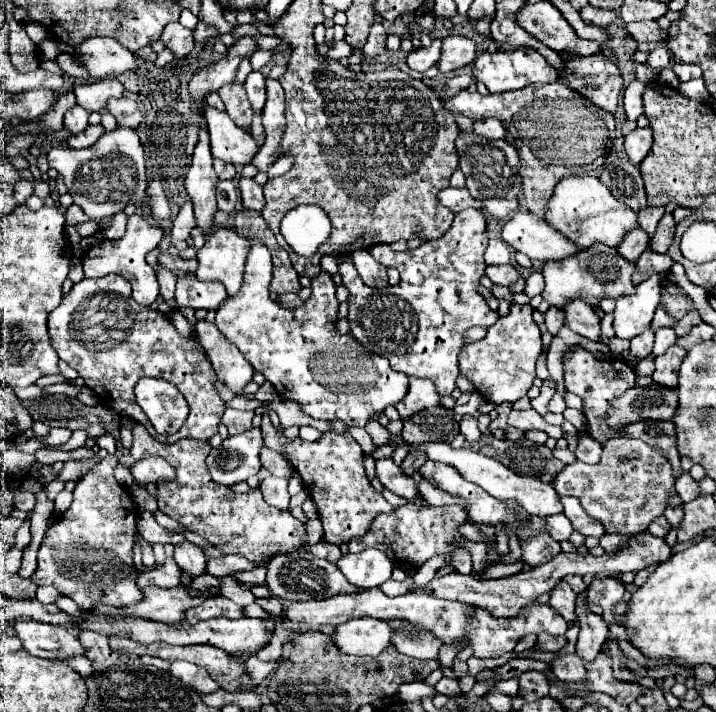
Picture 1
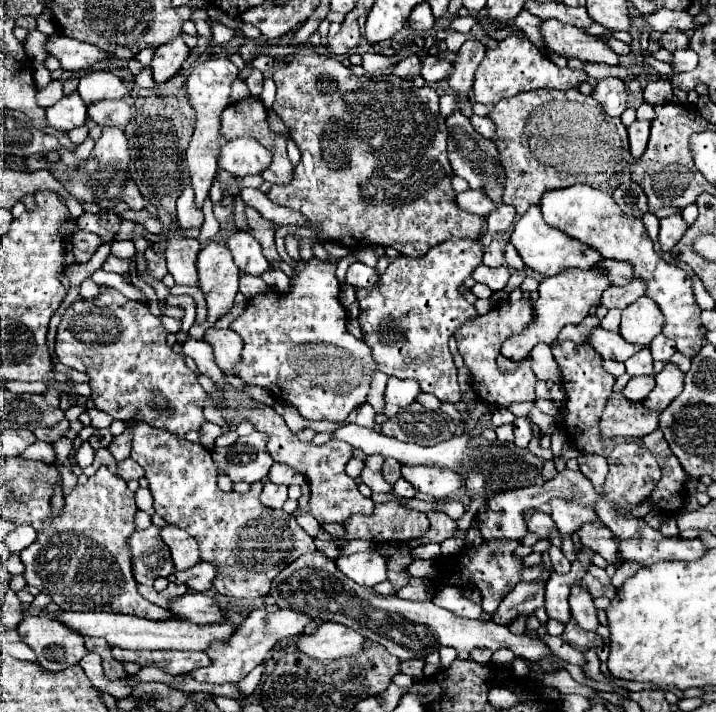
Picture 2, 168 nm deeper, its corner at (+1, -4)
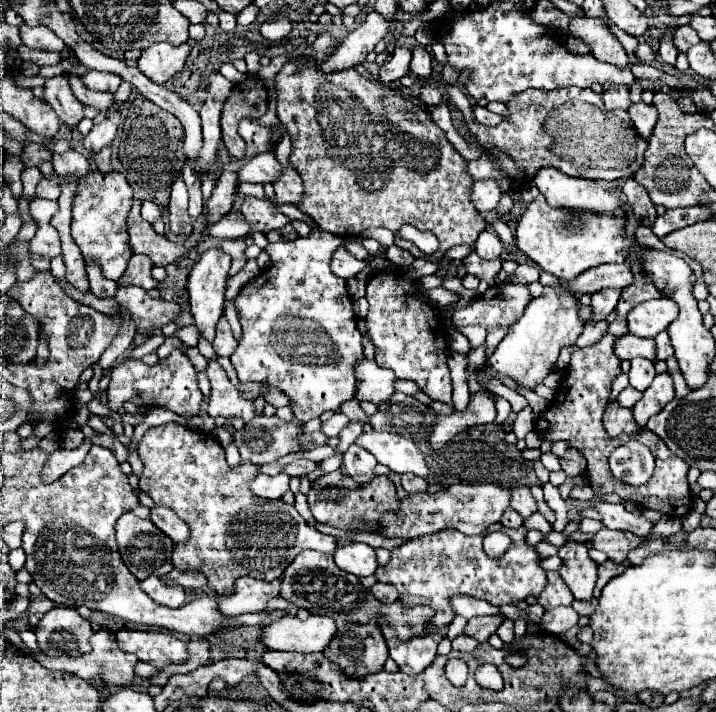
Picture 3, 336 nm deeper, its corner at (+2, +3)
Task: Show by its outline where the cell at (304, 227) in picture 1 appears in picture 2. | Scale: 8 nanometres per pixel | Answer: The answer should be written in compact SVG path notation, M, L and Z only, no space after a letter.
M290 234L285 238L285 247L288 255L298 262L296 276L292 278L292 290L288 294L280 294L270 290L266 296L256 296L248 300L246 310L230 324L230 328L240 334L244 340L242 362L236 364L236 374L246 384L256 384L290 406L296 406L300 416L306 420L328 420L328 422L346 422L348 414L362 406L370 392L372 374L378 368L370 348L356 340L350 332L346 332L346 310L338 302L340 282L336 280L336 264L322 262L312 258L302 262L299 253L299 244L302 242L298 236Z

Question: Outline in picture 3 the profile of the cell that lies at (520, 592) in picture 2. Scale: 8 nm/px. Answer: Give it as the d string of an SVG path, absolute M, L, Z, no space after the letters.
M495 615L495 617L473 617L473 619L467 621L467 625L463 629L463 635L475 637L479 643L485 643L497 631L497 627L501 625L503 619L505 619L503 615Z

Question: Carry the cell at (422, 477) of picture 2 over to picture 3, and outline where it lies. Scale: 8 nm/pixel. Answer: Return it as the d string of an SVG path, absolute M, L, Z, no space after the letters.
M369 431L361 433L355 443L369 453L375 455L375 459L383 465L387 465L391 471L403 475L403 473L415 473L419 477L429 475L429 467L425 463L423 453L417 449L417 445L411 439L405 439L391 431Z

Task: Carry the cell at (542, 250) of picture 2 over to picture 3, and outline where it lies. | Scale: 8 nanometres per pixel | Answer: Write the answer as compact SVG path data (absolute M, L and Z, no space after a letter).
M539 195L527 205L527 211L517 223L515 241L517 247L527 257L531 257L543 271L563 281L569 281L591 267L603 263L623 263L625 251L629 251L629 239L621 235L623 229L625 217L597 215L583 209L555 209L547 205L543 195Z

